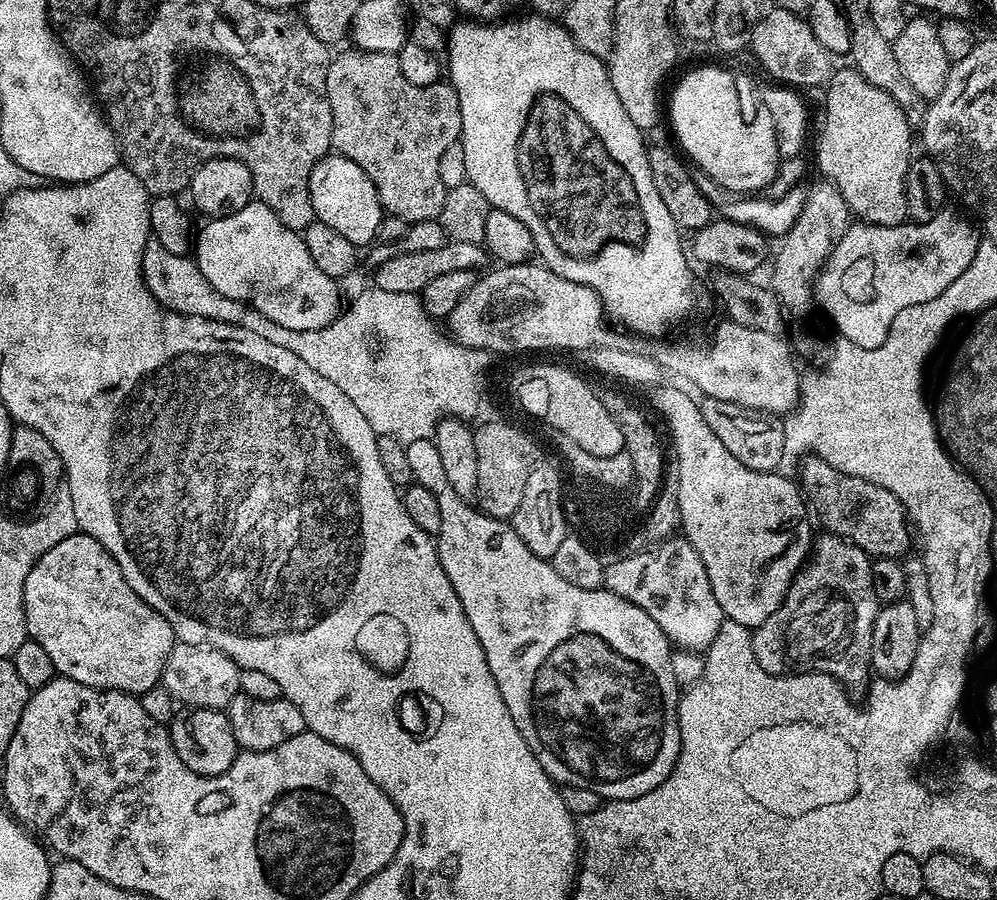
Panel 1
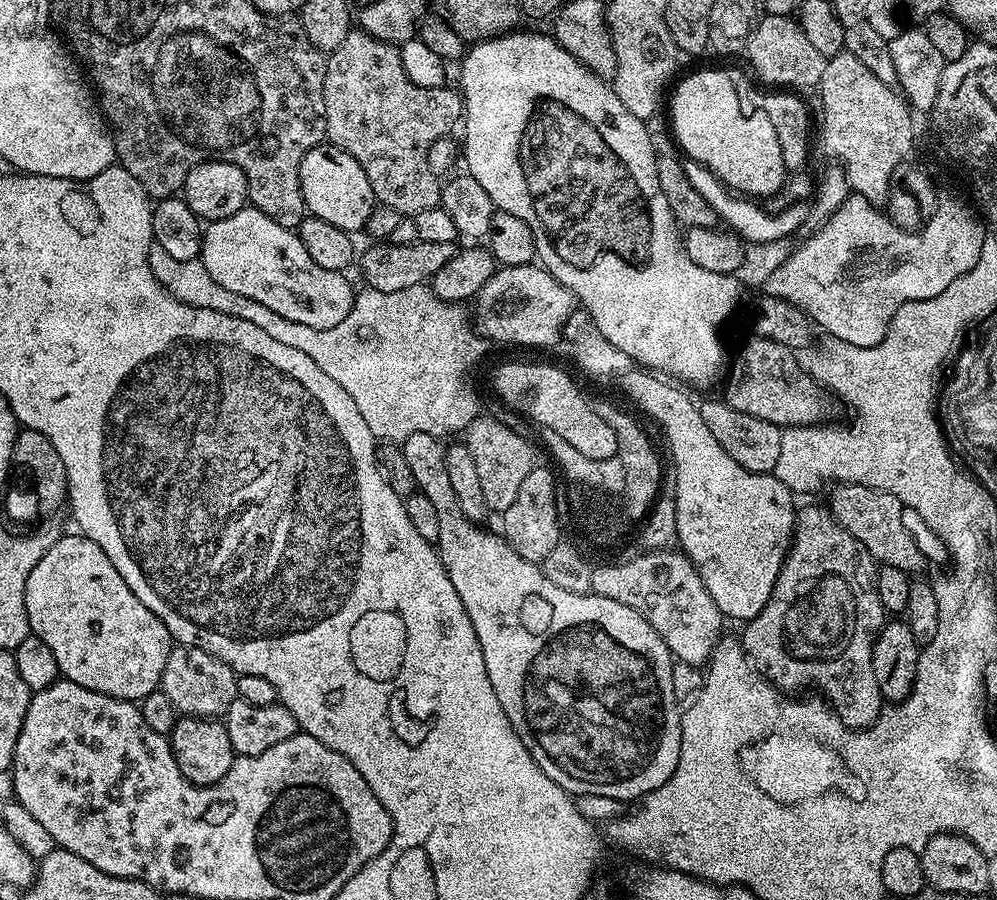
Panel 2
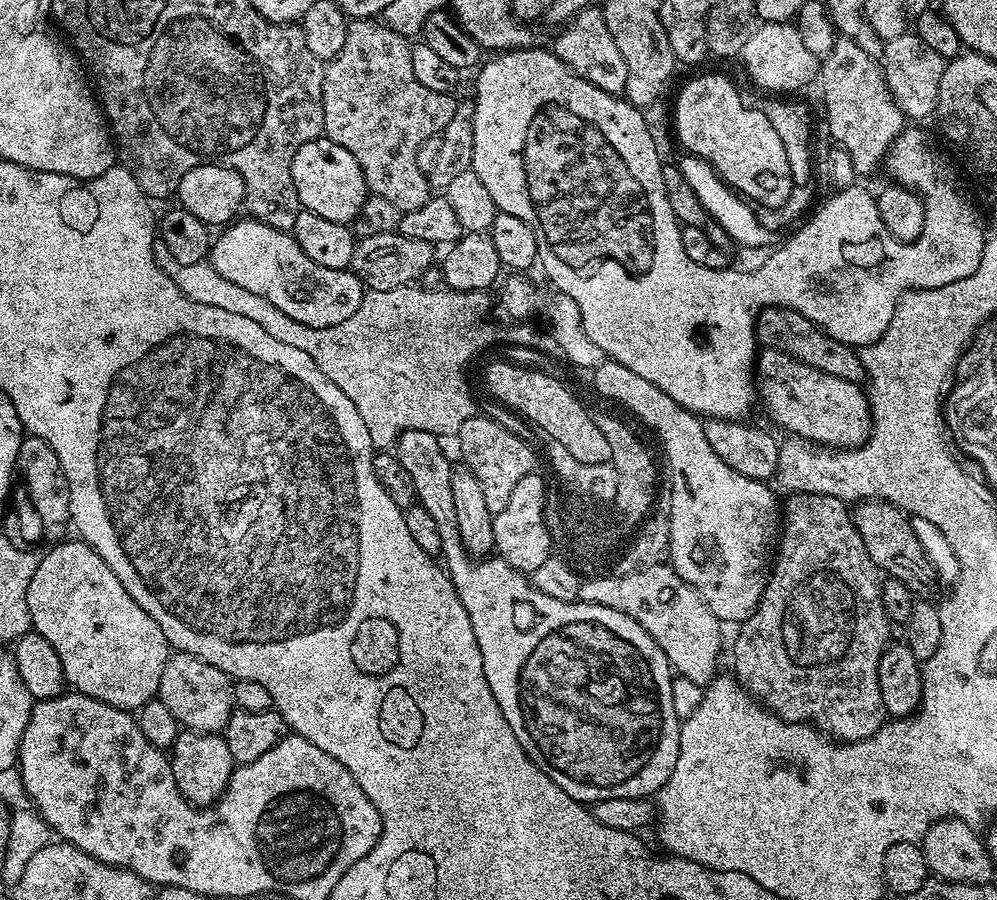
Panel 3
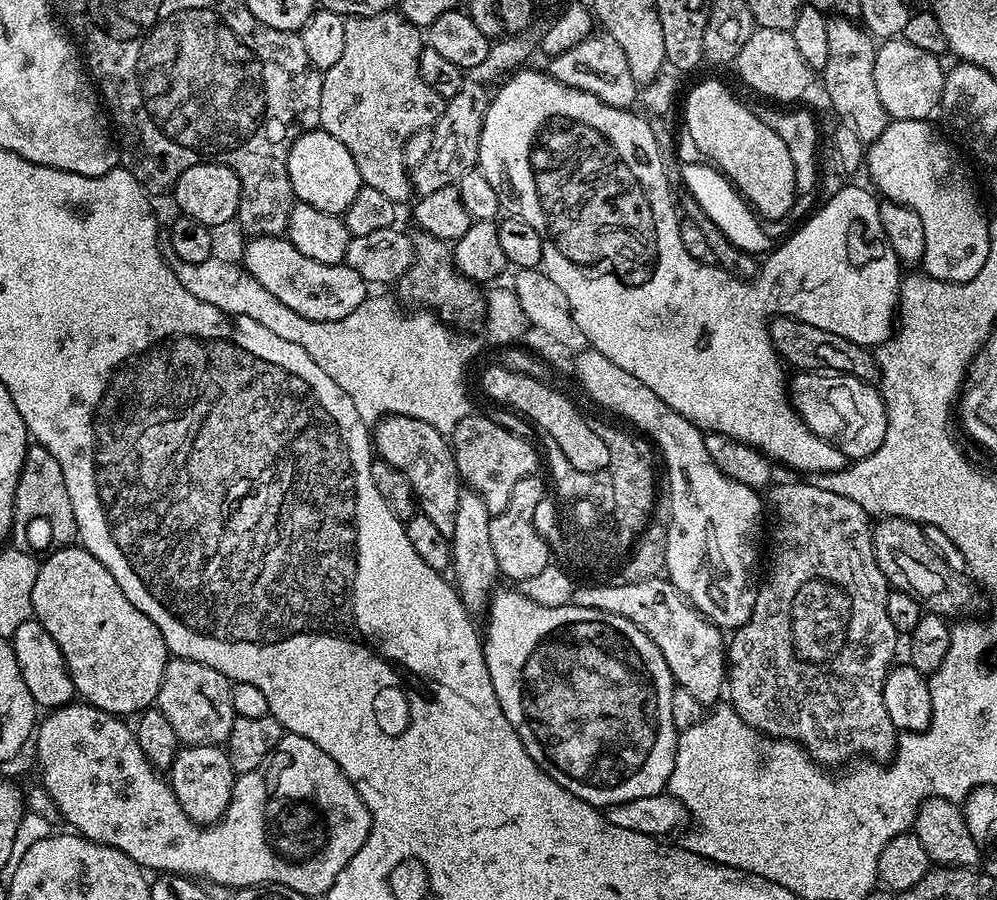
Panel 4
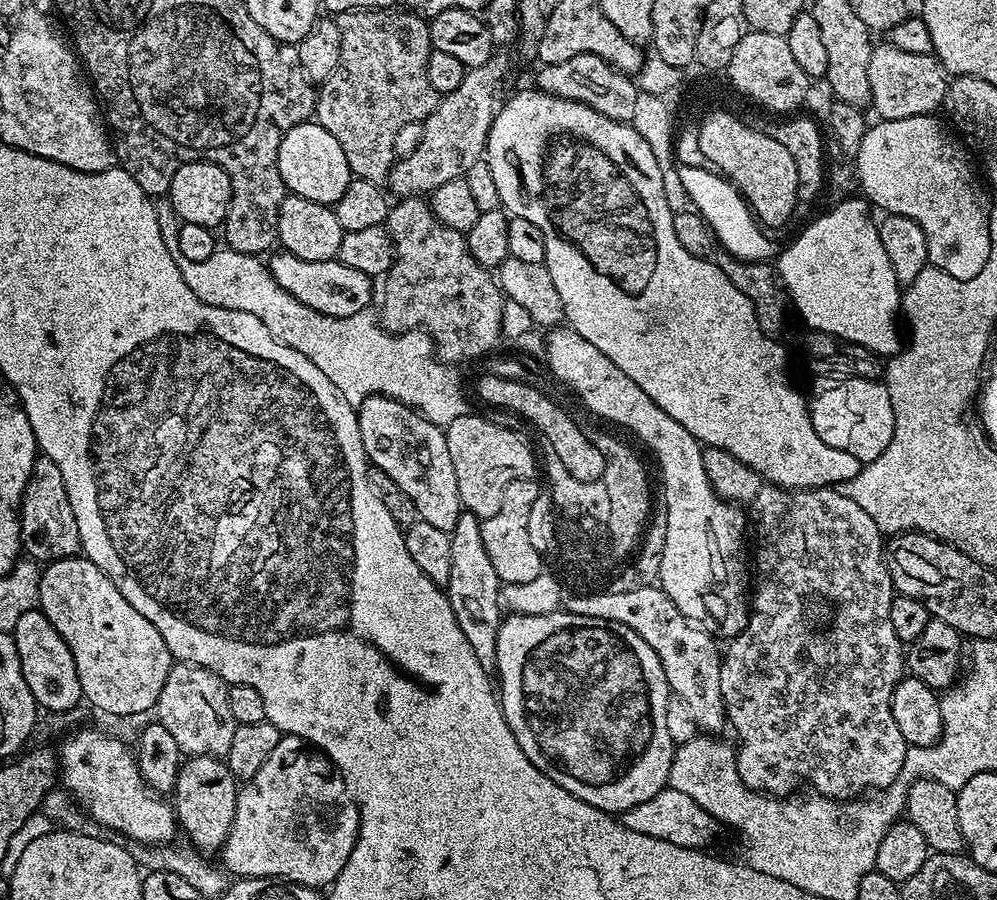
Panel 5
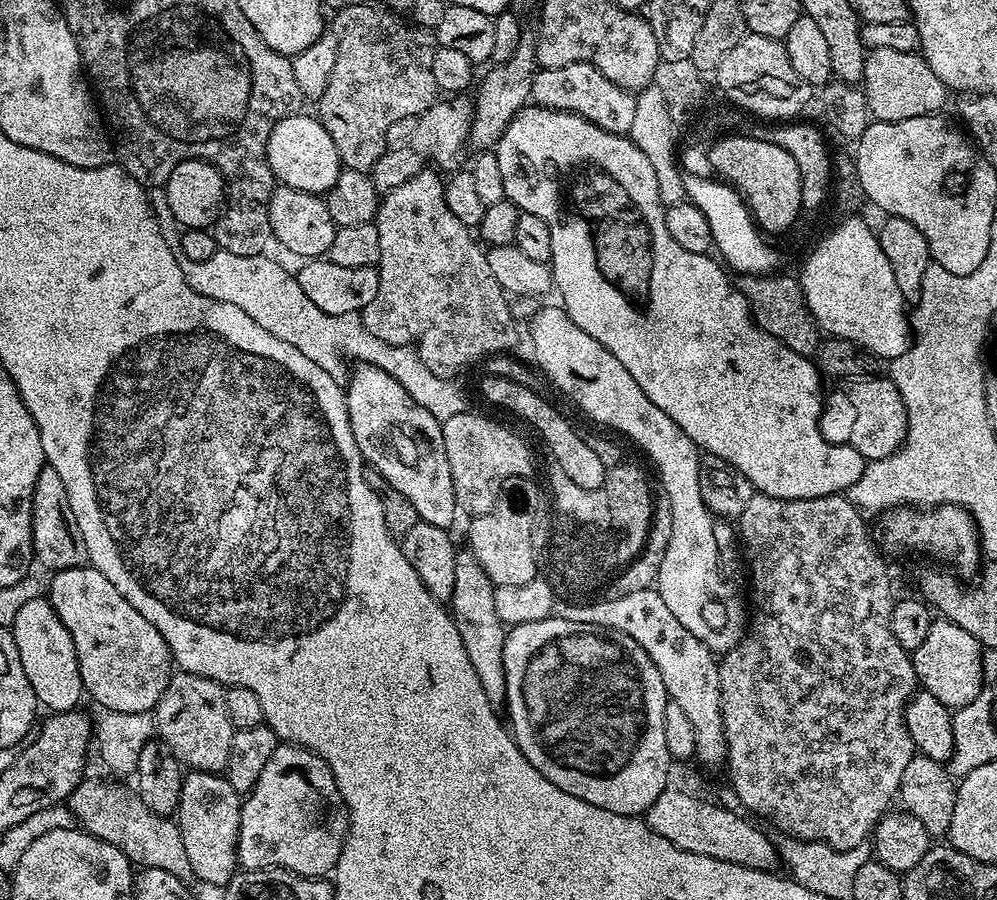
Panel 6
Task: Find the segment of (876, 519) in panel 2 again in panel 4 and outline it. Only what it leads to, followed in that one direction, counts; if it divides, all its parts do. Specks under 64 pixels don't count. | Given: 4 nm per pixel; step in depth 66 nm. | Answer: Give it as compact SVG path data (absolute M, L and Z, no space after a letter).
M888 514L880 519L884 520L872 524L874 558L895 591L910 594L934 616L960 618L975 613L972 611L980 604L981 589L975 583L972 585L962 573L955 572L936 553L935 546L924 537L925 529L921 525L902 514Z

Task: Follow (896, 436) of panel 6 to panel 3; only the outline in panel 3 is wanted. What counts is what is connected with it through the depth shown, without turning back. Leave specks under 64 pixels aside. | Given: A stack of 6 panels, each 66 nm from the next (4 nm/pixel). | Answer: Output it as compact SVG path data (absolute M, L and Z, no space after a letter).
M764 348L763 351L757 355L754 375L756 378L756 390L759 403L761 405L764 403L764 408L768 411L769 418L772 419L778 427L785 428L788 434L791 434L793 437L803 438L817 446L829 446L834 450L843 450L845 448L859 448L860 445L867 440L868 435L872 433L872 405L868 402L865 389L859 384L851 384L842 378L834 378L834 374L826 374L814 366L806 366L806 362L792 360L790 354L779 352L778 350L770 350L769 348Z

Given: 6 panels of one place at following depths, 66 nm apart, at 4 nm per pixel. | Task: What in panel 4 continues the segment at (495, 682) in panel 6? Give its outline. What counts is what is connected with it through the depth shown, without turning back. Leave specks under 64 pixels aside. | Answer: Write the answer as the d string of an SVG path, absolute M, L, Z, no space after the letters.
M461 487L456 494L456 513L454 514L454 534L450 537L452 546L451 575L456 575L454 587L460 596L464 608L469 614L487 613L492 603L496 580L500 576L498 558L494 558L494 549L490 542L490 510L486 510L486 502L472 488Z

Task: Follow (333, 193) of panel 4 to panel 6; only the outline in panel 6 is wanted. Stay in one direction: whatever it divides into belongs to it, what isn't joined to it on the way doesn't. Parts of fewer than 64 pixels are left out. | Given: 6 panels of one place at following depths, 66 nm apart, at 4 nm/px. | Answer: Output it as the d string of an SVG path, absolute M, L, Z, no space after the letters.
M304 115L287 116L272 127L270 138L268 139L268 165L272 175L285 188L327 194L339 181L339 174L342 171L340 155L334 146L334 138L330 138L330 134L326 134L326 130L321 126L319 119L315 115Z

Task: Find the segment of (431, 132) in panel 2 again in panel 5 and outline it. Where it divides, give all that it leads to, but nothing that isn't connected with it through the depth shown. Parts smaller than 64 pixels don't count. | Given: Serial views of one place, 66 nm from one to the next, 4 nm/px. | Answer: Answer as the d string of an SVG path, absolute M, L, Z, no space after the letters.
M399 6L358 8L355 12L335 13L334 19L342 34L342 54L338 54L338 66L332 71L330 78L319 85L314 120L326 130L330 130L330 134L334 134L334 138L338 138L338 146L342 146L342 154L346 154L346 162L350 166L353 177L369 180L370 183L379 185L381 182L387 181L388 172L398 159L394 154L394 137L397 136L398 130L402 130L402 126L406 126L410 122L423 122L435 110L441 99L440 93L434 90L434 86L430 86L430 78L426 78L426 62L434 51L430 42L429 21L423 15L415 16L412 12L403 12Z

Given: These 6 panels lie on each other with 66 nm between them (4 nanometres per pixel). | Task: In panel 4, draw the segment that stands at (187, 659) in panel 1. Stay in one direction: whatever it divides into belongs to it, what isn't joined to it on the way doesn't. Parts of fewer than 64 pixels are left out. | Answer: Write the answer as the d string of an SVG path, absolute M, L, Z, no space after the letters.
M172 658L162 674L162 686L156 695L155 707L166 714L181 745L223 745L230 734L230 726L234 726L237 717L230 702L232 686L233 681L228 680L226 674L218 674L218 670L202 662Z

